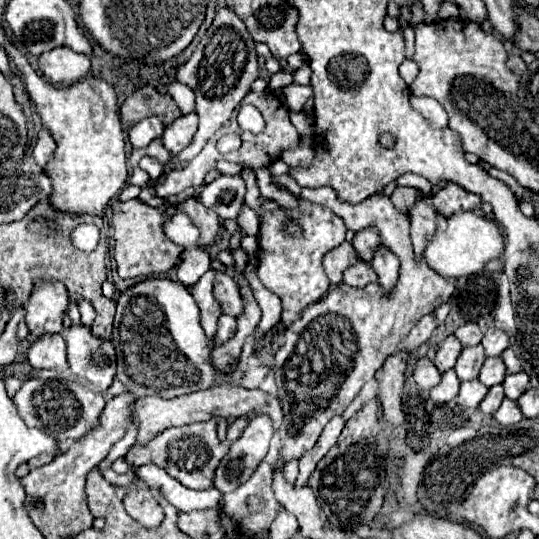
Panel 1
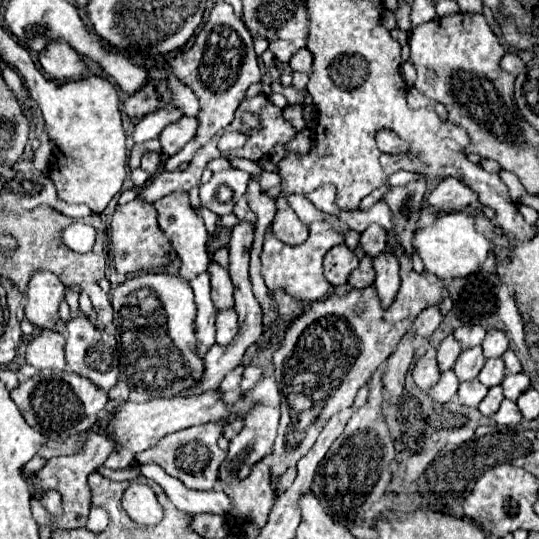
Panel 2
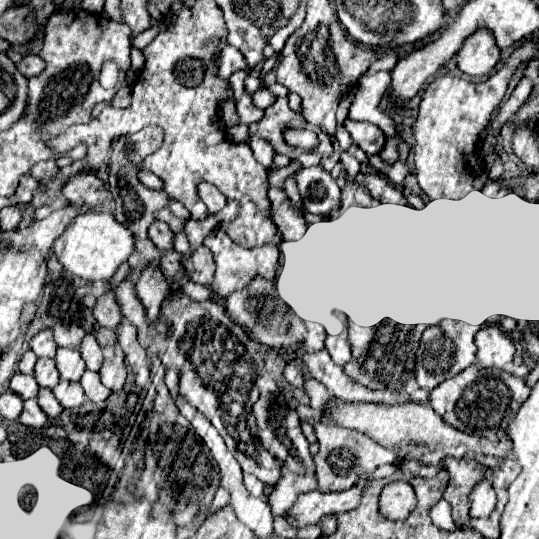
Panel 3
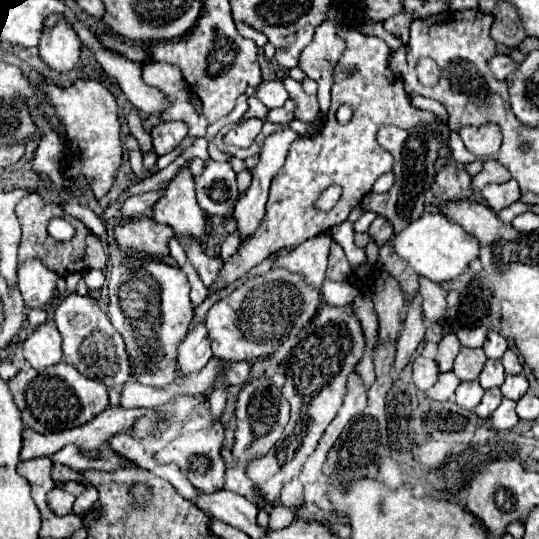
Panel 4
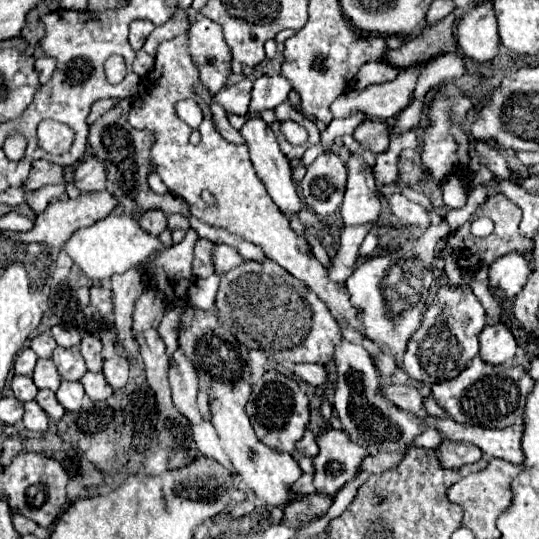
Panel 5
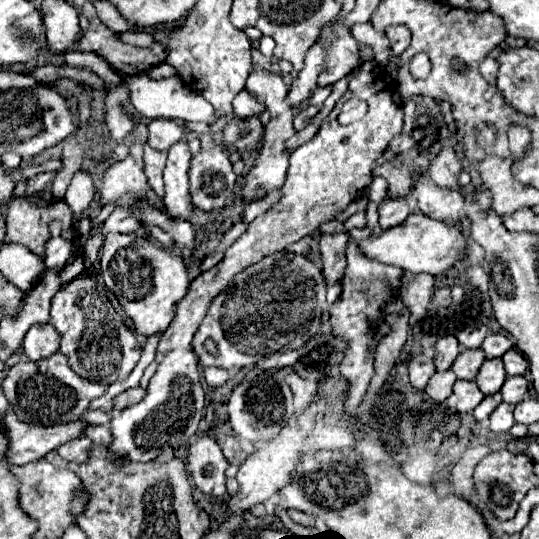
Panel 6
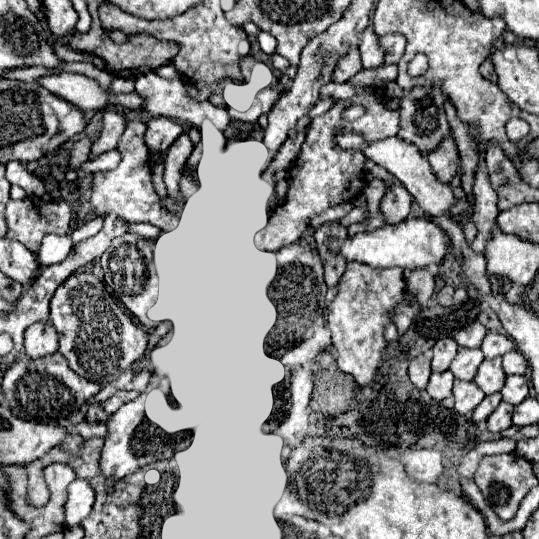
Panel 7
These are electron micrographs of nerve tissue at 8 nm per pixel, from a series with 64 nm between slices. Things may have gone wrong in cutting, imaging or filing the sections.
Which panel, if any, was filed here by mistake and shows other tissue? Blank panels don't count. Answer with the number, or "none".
none

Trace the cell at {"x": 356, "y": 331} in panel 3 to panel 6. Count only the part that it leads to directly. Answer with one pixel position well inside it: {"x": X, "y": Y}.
{"x": 150, "y": 282}

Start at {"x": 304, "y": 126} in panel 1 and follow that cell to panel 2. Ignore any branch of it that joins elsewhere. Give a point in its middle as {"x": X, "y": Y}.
{"x": 294, "y": 116}

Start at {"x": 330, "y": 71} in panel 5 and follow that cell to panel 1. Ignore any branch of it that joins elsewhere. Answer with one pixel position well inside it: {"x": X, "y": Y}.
{"x": 220, "y": 73}

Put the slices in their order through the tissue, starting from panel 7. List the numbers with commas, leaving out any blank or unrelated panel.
7, 6, 5, 4, 3, 2, 1

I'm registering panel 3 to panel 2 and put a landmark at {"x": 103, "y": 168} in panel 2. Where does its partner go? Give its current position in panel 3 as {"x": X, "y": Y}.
{"x": 435, "y": 168}

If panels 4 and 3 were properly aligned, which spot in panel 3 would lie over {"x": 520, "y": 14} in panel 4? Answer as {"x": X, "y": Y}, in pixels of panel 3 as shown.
{"x": 18, "y": 14}

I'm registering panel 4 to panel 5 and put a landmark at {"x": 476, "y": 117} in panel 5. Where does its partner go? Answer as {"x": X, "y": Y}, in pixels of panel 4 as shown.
{"x": 62, "y": 117}

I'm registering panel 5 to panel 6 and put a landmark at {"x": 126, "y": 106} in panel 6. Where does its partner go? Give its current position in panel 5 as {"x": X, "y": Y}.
{"x": 412, "y": 106}

